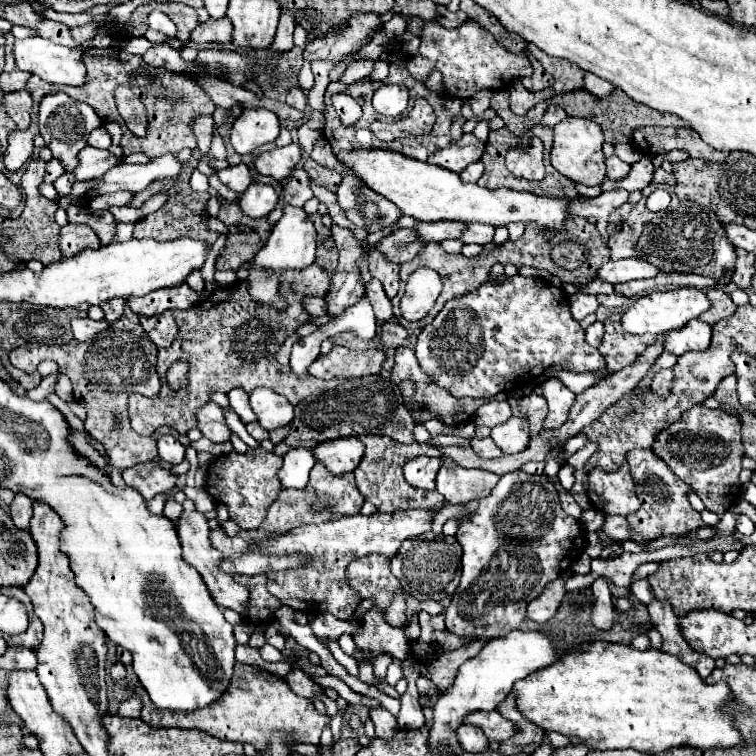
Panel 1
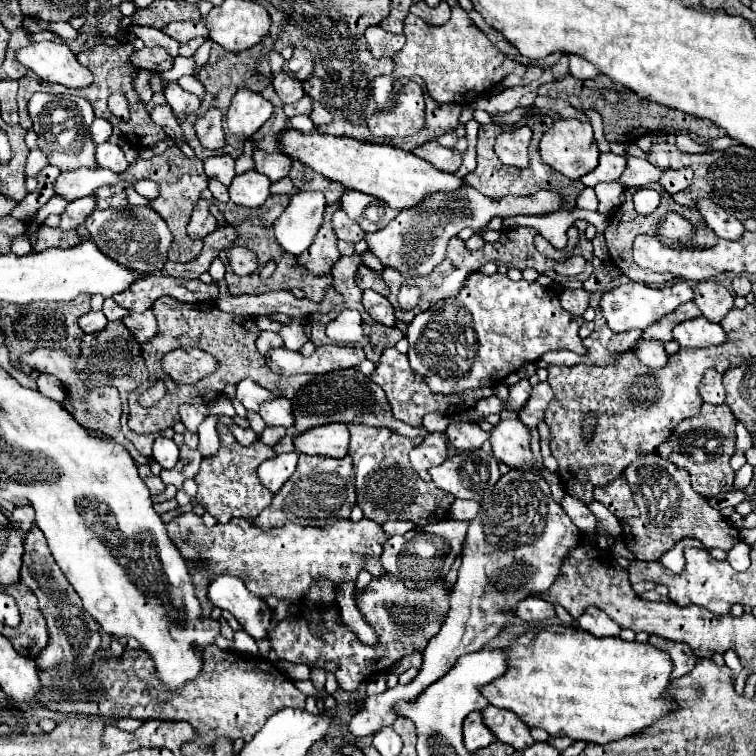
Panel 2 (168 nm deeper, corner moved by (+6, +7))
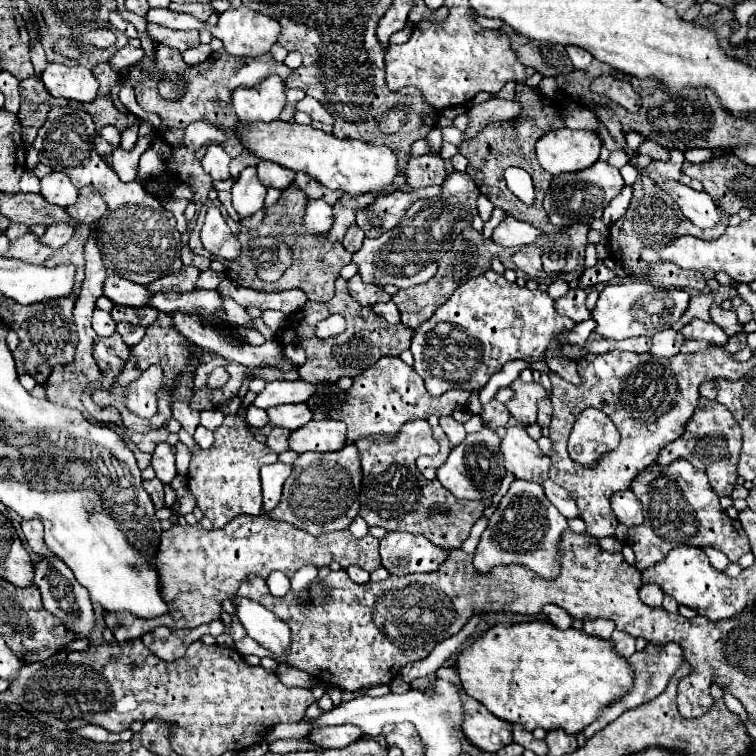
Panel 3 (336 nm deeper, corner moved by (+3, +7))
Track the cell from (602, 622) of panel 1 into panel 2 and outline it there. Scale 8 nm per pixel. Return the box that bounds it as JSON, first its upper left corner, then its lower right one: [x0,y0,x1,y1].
[578,606,620,636]

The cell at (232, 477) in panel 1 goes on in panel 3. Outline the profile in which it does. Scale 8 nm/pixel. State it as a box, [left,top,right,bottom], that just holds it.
[187,416,277,528]

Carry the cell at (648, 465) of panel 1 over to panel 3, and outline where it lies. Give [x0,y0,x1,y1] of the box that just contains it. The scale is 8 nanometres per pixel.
[627,460,751,570]

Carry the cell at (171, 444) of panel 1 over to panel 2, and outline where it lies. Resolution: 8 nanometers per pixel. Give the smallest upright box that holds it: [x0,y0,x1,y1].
[152,436,178,468]

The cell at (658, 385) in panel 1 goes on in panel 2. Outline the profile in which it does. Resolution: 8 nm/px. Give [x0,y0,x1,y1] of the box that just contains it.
[636,342,668,368]

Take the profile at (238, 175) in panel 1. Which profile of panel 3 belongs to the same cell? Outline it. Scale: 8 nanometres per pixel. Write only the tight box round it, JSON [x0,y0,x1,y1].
[201,144,231,180]

